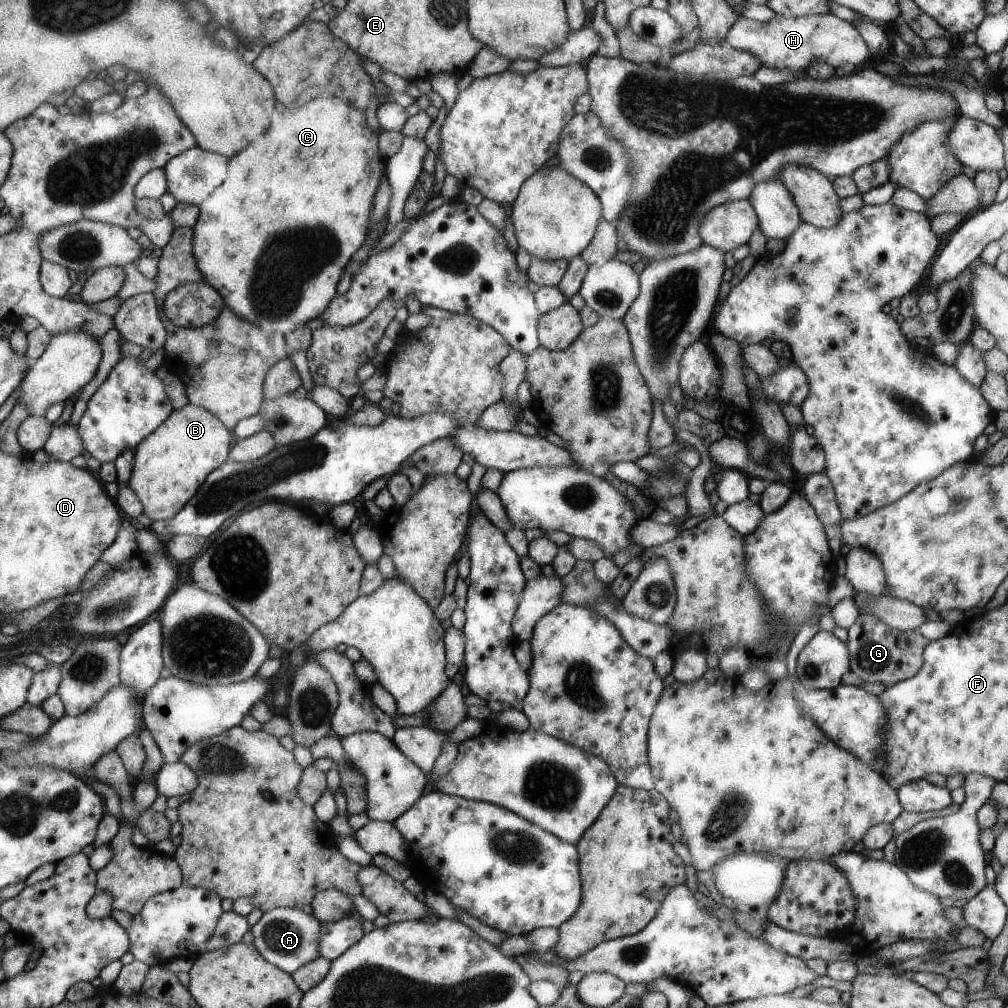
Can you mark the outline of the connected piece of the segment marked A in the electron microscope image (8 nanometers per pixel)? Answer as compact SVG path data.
M275 907L265 911L249 930L253 935L252 945L259 954L287 974L320 956L318 953L320 922L312 914L308 915L289 907Z

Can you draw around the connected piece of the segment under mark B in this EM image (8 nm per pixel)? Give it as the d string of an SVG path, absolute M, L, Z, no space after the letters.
M187 403L172 410L161 425L143 437L132 452L131 490L149 520L169 520L195 496L206 476L229 456L234 438L214 414Z

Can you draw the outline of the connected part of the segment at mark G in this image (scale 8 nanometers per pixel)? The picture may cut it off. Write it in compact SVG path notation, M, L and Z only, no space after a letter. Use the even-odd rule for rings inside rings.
M859 613L847 629L847 634L851 672L857 676L858 681L879 682L885 687L917 674L923 665L923 652L930 644L930 639L925 638L917 629L900 631L869 613Z

